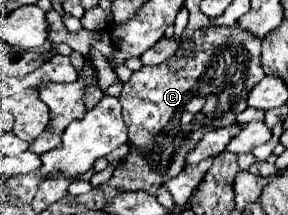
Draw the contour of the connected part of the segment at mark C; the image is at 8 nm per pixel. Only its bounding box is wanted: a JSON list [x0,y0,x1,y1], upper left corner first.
[101,27,265,197]

